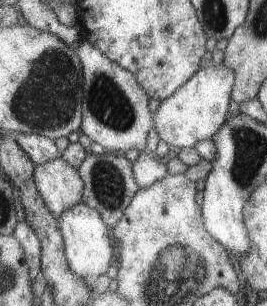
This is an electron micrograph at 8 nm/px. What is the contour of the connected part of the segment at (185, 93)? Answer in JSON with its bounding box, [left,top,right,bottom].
[153,62,234,149]

